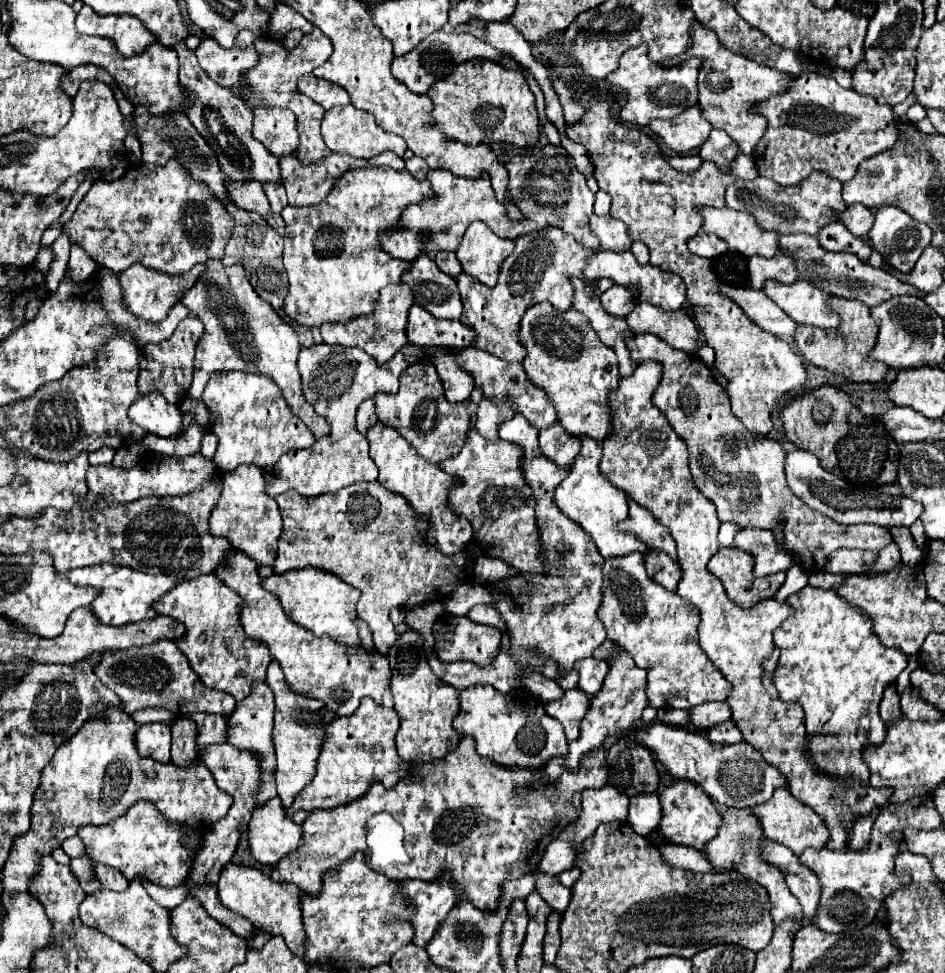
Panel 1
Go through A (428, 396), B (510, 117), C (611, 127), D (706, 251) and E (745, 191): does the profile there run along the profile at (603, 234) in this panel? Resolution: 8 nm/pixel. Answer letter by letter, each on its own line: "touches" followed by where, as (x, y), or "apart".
A: apart
B: apart
C: touches (624, 225)
D: apart
E: apart

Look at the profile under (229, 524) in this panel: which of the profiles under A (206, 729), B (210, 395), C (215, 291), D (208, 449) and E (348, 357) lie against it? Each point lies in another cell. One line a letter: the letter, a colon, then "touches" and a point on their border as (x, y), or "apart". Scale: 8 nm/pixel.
A: apart
B: touches (242, 464)
C: apart
D: apart
E: touches (264, 486)

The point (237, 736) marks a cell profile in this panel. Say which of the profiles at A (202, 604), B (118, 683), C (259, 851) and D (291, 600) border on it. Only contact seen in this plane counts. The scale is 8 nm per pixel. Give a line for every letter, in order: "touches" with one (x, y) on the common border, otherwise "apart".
A: touches (250, 688)
B: touches (232, 710)
C: touches (266, 804)
D: apart

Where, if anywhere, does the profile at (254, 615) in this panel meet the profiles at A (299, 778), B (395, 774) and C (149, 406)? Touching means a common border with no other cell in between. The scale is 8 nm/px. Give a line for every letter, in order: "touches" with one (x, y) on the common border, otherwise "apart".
A: touches (300, 694)
B: touches (359, 705)
C: apart

